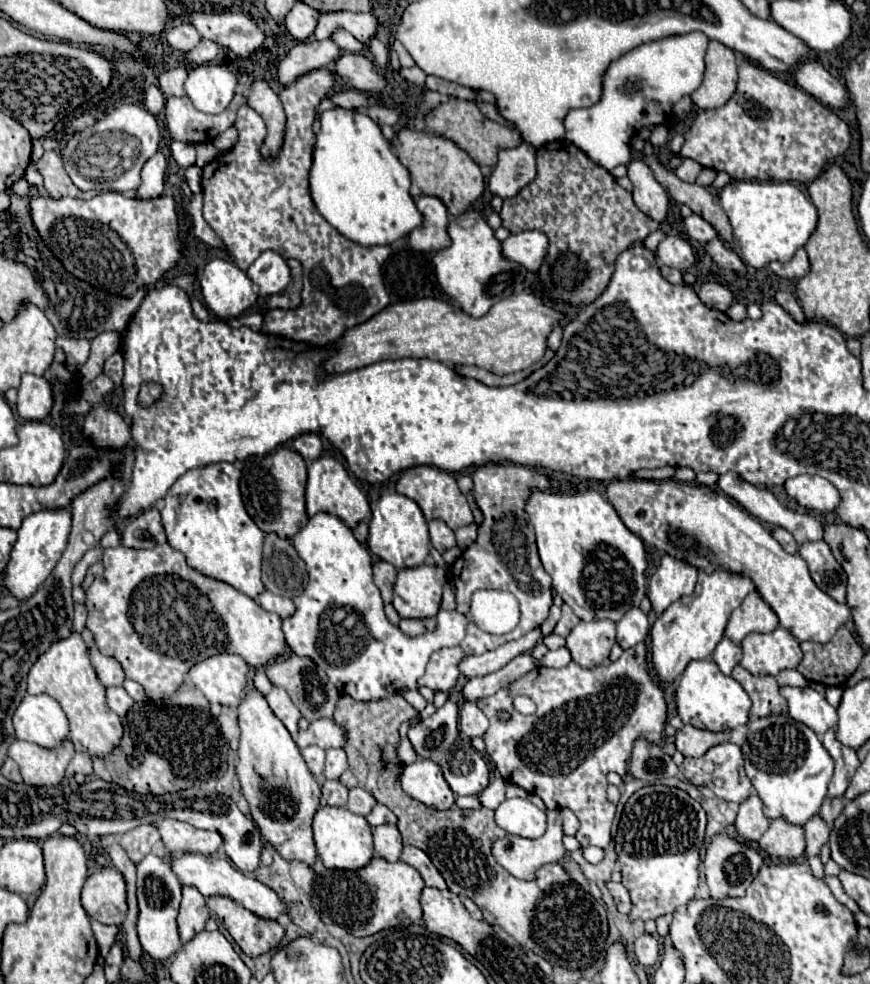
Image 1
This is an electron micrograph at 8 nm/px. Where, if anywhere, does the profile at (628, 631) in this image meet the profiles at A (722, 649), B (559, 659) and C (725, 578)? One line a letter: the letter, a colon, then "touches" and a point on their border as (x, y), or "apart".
A: apart
B: apart
C: touches (648, 631)

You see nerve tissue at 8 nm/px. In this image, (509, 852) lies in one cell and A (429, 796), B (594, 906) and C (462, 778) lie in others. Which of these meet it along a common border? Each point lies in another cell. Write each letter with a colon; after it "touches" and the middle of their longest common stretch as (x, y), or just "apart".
A: apart
B: touches (509, 871)
C: apart

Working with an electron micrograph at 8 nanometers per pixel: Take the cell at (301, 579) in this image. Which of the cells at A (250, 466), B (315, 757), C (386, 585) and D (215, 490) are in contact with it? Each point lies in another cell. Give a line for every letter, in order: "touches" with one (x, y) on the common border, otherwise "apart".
A: touches (278, 535)
B: apart
C: apart
D: touches (261, 563)

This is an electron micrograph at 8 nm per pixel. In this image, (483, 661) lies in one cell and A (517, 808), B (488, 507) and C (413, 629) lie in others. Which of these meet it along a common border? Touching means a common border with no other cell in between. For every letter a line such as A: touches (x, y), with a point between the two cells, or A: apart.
A: apart
B: touches (504, 643)
C: apart

